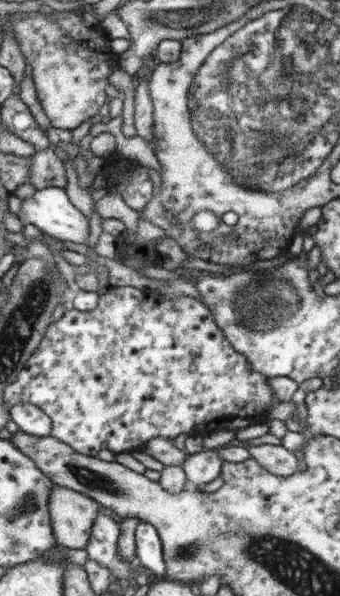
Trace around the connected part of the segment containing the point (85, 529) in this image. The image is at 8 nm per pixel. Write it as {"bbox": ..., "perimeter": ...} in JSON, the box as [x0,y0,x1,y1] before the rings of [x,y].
{"bbox":[49,486,101,549],"perimeter":[[[54,486],[49,494],[53,530],[60,547],[84,549],[92,536],[93,526],[101,516],[101,504],[89,495]]]}

